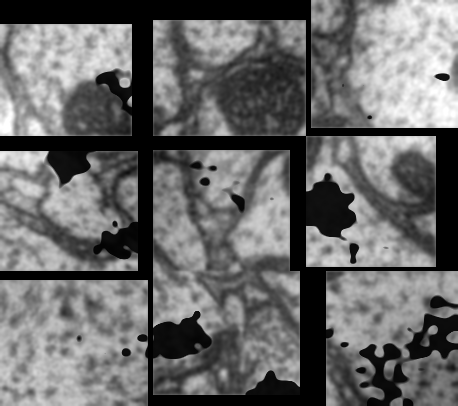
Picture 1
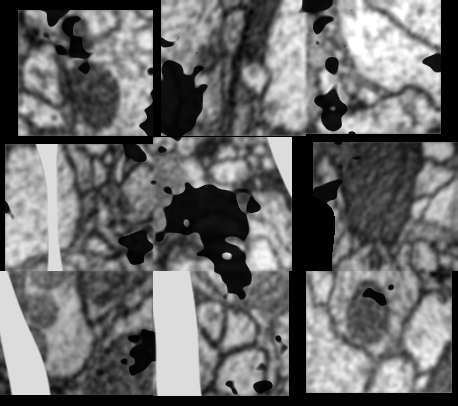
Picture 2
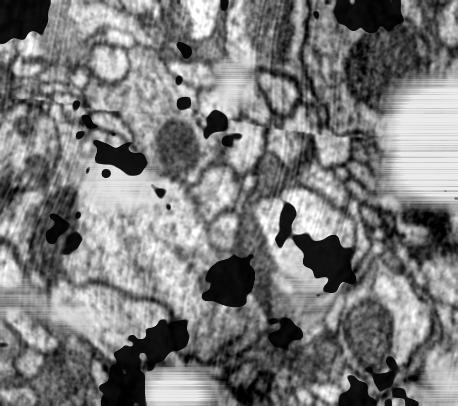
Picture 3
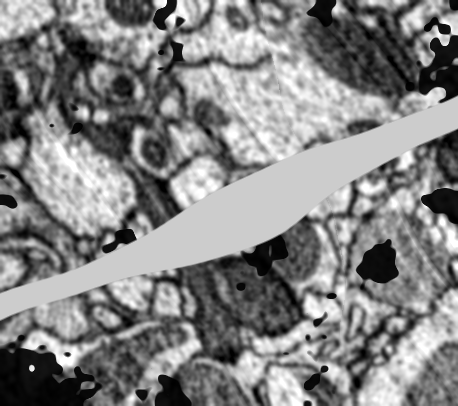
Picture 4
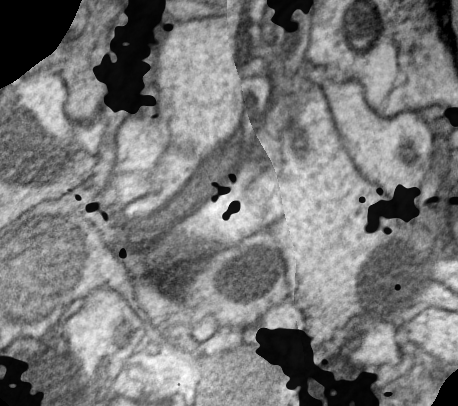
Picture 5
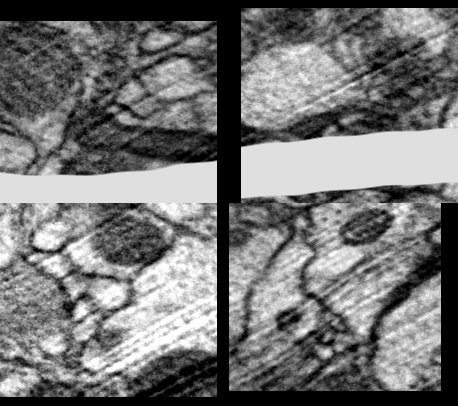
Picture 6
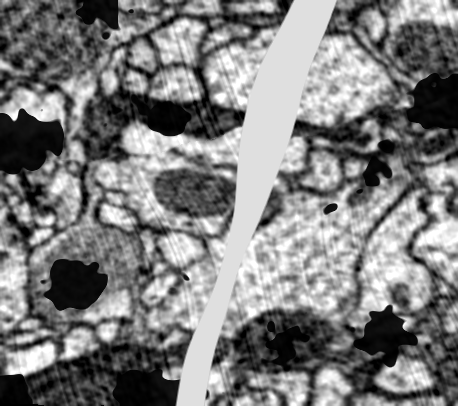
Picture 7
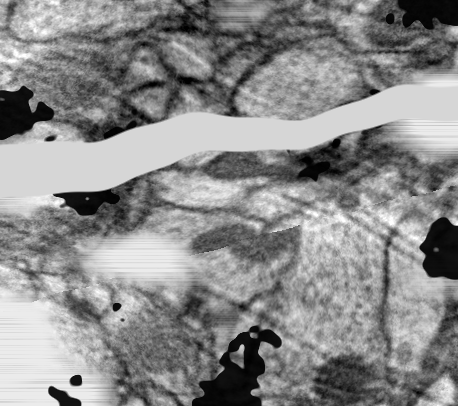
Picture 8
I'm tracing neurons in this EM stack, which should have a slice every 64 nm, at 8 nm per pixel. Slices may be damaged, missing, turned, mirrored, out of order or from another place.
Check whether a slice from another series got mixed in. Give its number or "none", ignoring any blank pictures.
1

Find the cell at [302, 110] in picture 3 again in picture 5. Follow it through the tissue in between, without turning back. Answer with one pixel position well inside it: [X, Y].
[142, 142]

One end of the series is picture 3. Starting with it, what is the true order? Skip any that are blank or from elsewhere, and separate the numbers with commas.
3, 8, 2, 7, 5, 6, 4

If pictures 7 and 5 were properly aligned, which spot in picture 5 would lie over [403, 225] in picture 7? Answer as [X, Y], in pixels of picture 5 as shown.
[351, 106]

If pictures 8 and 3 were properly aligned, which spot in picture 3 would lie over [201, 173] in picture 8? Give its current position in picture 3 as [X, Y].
[267, 147]

